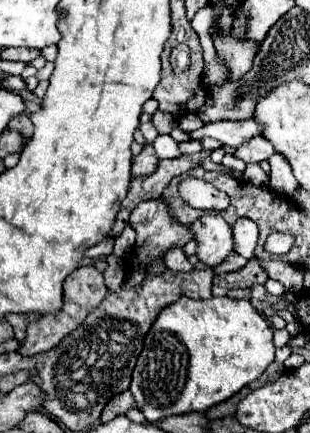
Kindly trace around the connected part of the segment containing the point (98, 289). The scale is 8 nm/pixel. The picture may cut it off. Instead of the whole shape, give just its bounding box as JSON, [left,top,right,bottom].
[17,267,109,355]

